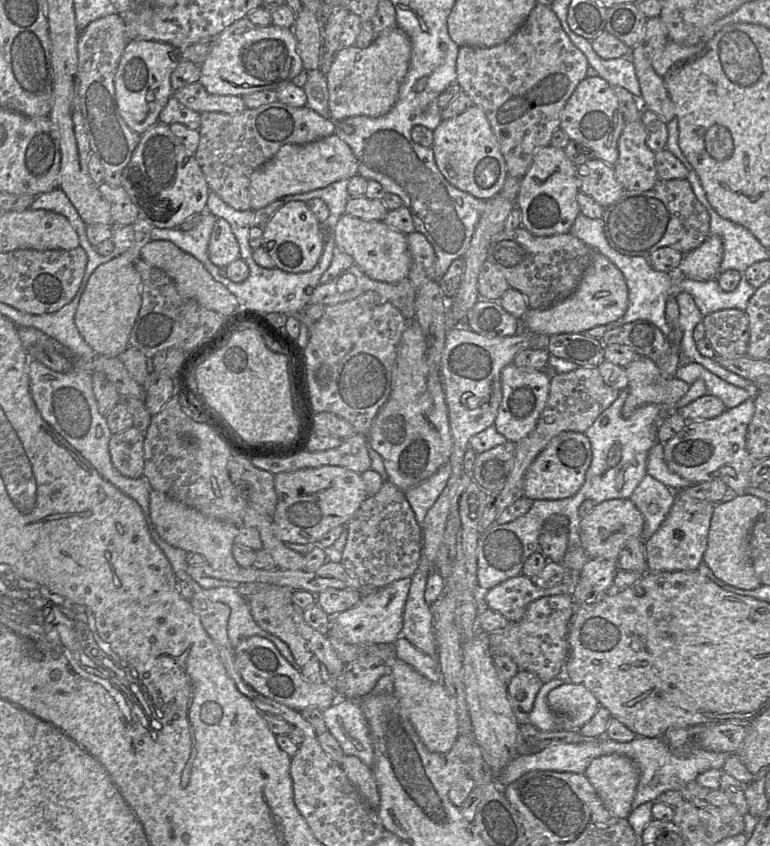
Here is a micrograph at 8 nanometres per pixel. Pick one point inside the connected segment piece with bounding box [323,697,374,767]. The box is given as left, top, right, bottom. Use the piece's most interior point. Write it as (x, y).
(345, 721)

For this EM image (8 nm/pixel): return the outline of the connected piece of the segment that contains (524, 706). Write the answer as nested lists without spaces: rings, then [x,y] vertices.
[[[519,670],[508,682],[510,704],[520,725],[528,722],[536,695],[543,684],[536,674],[524,670]]]

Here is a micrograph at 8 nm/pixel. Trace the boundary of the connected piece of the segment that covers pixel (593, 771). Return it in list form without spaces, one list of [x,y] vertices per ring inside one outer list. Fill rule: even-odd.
[[[617,754],[603,755],[590,763],[585,775],[606,809],[618,818],[627,819],[639,781],[634,762]]]

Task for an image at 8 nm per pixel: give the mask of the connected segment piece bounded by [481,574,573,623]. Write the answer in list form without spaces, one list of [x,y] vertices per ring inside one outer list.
[[[522,574],[509,578],[494,588],[484,592],[481,602],[484,608],[499,612],[510,623],[522,620],[527,606],[542,597],[571,594],[573,582],[564,582],[553,588],[537,587],[531,579]]]

